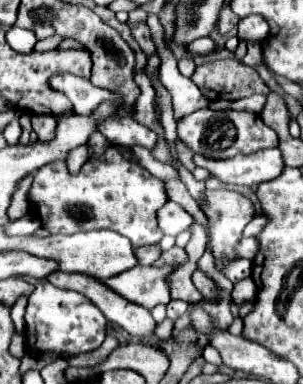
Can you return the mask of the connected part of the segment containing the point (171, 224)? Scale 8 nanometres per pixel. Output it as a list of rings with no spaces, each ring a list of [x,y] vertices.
[[[168,200],[160,210],[158,210],[158,228],[162,230],[164,236],[178,236],[180,232],[188,230],[188,226],[194,222],[194,218],[176,202]]]

